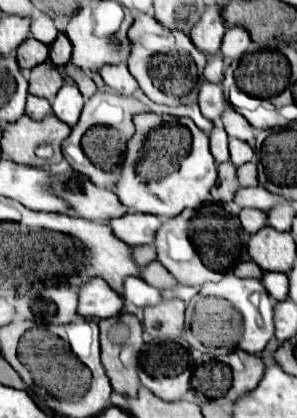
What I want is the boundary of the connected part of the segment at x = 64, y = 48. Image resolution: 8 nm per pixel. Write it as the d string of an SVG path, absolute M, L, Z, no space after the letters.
M58 32L58 38L56 38L54 44L50 46L50 60L52 60L56 66L64 66L64 64L70 60L70 54L72 54L72 44L70 44L70 40L66 38L64 32Z

